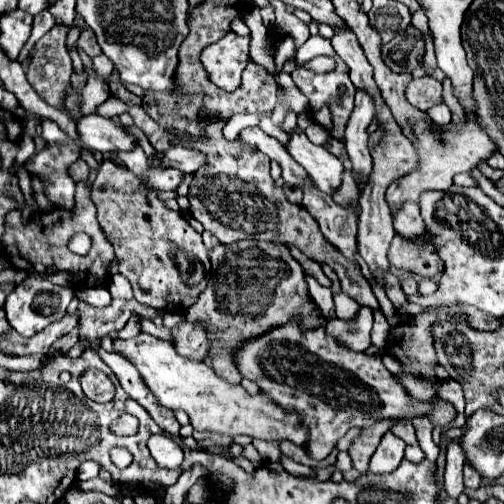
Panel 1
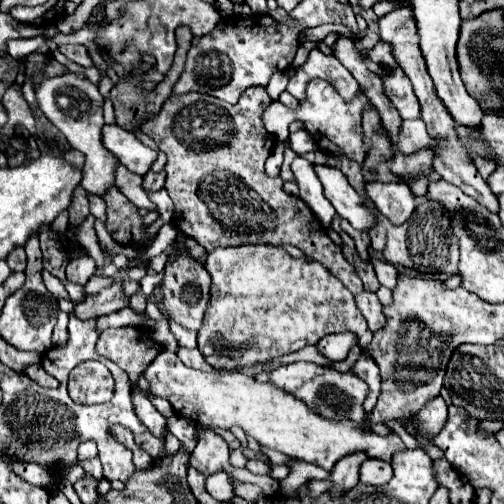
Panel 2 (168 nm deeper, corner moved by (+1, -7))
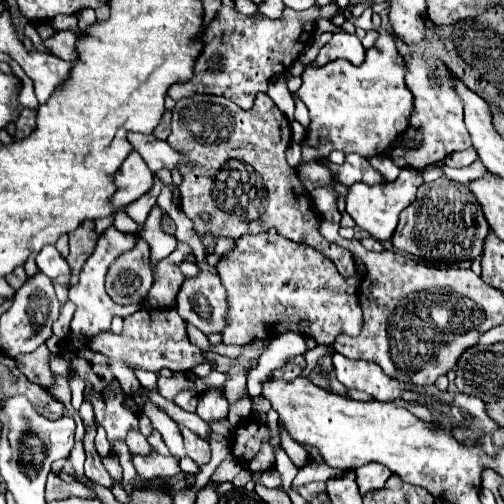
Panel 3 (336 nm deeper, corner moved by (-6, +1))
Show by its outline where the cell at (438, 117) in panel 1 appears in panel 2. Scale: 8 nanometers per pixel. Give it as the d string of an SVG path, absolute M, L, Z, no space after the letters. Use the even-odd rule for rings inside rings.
M404 120L398 142L391 142L393 152L402 152L403 154L413 154L418 150L428 148L428 134L424 128L424 120Z

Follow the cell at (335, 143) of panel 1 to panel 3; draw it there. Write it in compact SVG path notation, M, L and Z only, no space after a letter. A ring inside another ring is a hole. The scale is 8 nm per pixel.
M439 178L417 188L415 200L399 216L399 226L391 244L397 250L409 252L427 262L463 262L475 260L483 254L483 240L487 232L489 224L469 188L465 184Z

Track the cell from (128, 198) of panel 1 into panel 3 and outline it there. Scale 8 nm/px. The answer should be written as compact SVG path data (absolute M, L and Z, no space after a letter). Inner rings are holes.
M201 272L197 278L185 278L177 296L177 312L187 324L197 326L203 334L221 334L227 322L227 292L217 274Z

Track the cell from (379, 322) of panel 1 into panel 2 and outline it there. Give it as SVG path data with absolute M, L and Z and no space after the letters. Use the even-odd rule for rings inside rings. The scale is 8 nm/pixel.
M244 244L210 252L206 270L212 276L212 288L208 312L198 330L198 350L216 370L280 358L308 344L318 344L326 334L344 330L358 334L362 348L372 342L372 332L356 308L354 296L336 276L310 258L292 258L280 246ZM216 344L228 350L216 350Z

